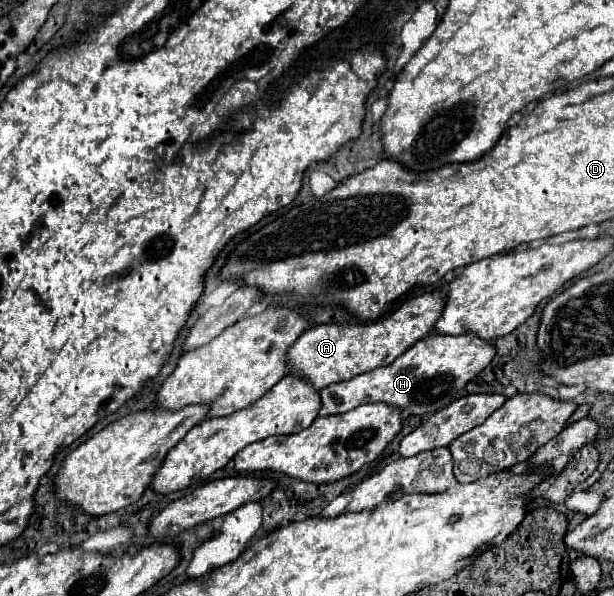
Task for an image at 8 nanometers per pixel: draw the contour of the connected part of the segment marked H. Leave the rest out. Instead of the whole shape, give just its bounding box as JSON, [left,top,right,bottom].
[319,333,495,415]

